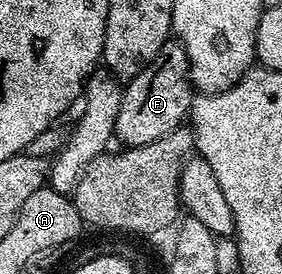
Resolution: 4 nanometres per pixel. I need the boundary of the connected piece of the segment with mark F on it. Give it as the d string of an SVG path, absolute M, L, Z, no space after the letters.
M170 40L160 49L158 56L154 56L154 60L123 87L115 137L120 137L125 147L145 146L181 129L183 122L180 121L189 117L193 93L186 48L178 40Z

